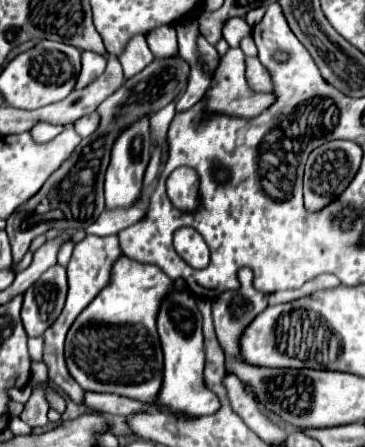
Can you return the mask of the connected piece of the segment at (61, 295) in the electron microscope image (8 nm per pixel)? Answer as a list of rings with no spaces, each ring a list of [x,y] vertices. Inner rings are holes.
[[[62,265],[50,267],[26,293],[22,305],[22,323],[28,337],[42,337],[64,309],[68,283]]]

